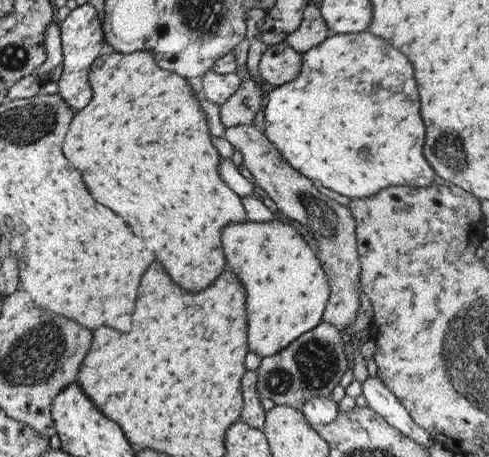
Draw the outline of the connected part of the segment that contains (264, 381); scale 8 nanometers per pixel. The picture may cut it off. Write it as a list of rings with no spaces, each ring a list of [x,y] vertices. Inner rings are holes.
[[[320,322],[308,332],[297,336],[280,352],[260,359],[255,369],[254,390],[258,397],[271,400],[275,406],[283,405],[300,410],[314,395],[329,396],[332,388],[339,384],[348,368],[345,349],[340,331],[328,322]]]

